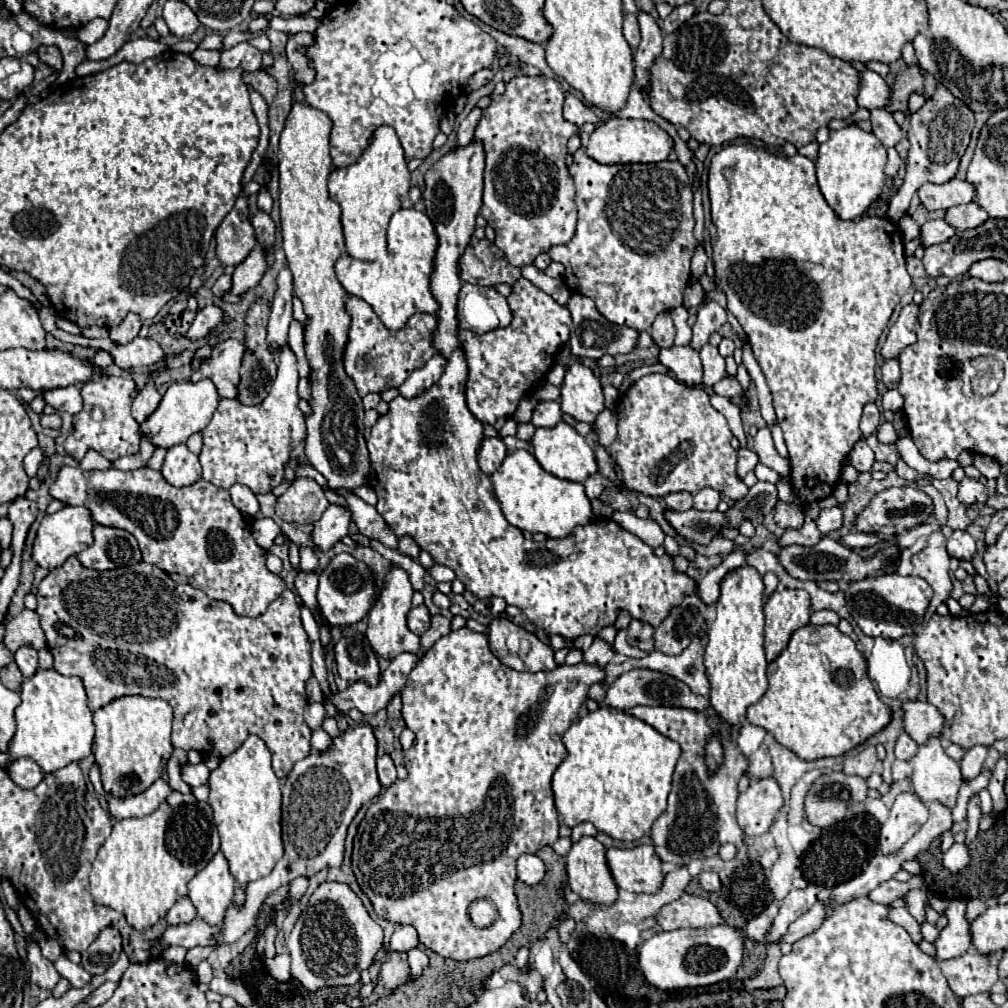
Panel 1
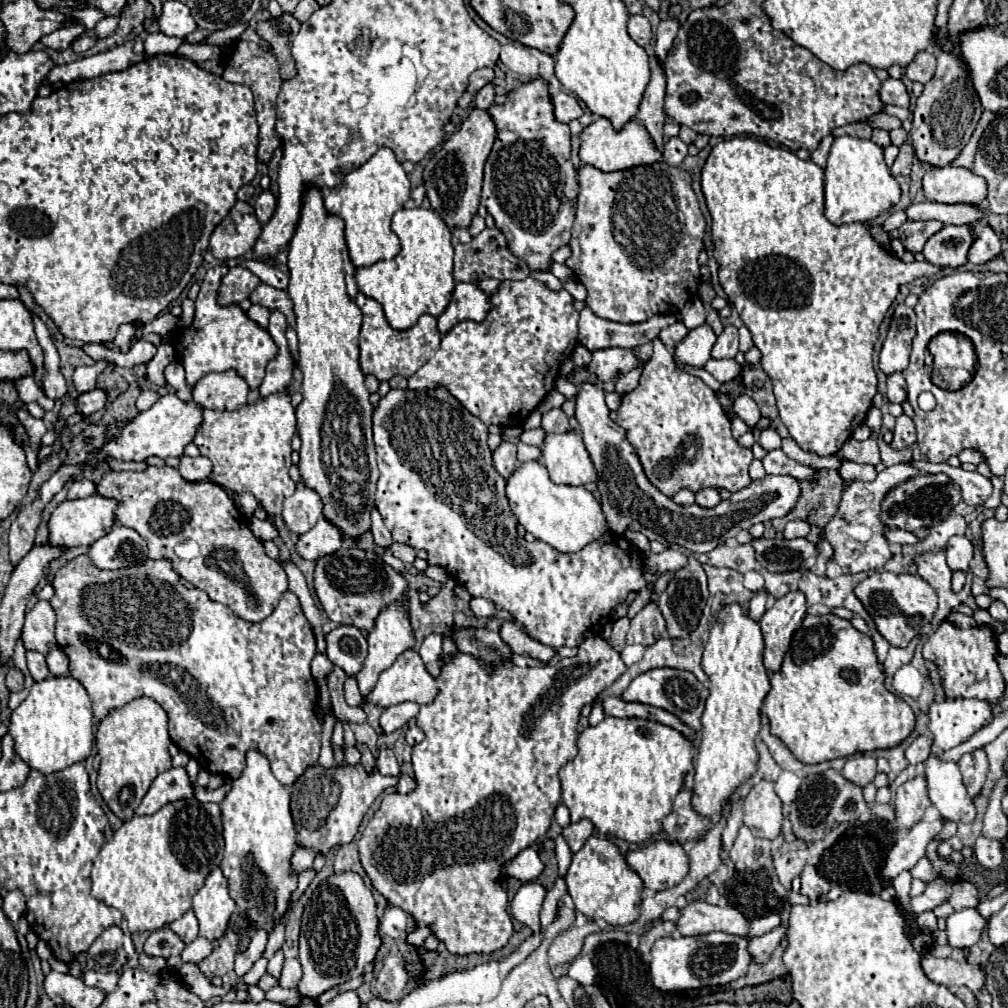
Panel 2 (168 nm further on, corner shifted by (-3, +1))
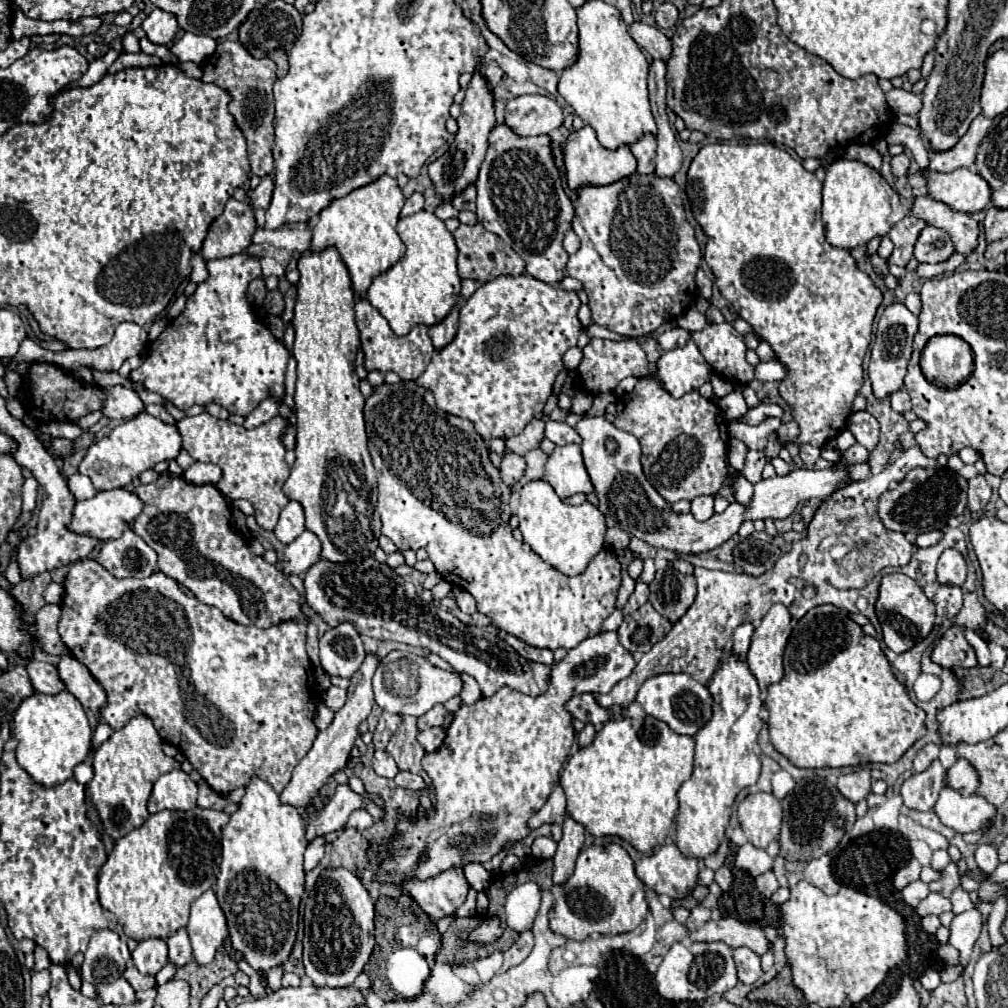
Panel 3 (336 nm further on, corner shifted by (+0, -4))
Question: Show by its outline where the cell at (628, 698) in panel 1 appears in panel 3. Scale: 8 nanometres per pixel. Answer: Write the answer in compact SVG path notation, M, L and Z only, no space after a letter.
M661 673L649 677L637 691L635 701L643 707L647 715L665 721L679 735L695 735L701 725L705 725L705 721L709 721L711 717L709 691L687 673Z

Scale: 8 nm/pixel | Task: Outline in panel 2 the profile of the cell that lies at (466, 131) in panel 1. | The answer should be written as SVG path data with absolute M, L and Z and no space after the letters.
M488 82L478 94L476 94L476 100L474 100L474 106L476 108L482 108L482 110L486 110L486 108L490 108L494 104L494 84L492 82Z

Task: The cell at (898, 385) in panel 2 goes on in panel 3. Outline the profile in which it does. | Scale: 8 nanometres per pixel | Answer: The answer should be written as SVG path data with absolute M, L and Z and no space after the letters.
M899 389L899 391L891 393L889 399L891 399L891 407L893 407L897 413L903 413L903 411L911 409L911 401L909 401L909 395L907 395L905 389Z

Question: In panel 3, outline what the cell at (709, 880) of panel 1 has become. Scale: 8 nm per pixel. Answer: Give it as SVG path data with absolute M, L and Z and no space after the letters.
M697 905L695 909L691 909L691 915L687 919L687 929L697 929L697 925L703 925L709 919L711 919L711 911L703 905Z

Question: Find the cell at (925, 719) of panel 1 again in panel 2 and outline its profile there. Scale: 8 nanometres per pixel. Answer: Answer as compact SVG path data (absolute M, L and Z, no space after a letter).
M944 700L930 706L928 730L934 736L934 748L950 750L970 740L984 728L996 712L988 700Z

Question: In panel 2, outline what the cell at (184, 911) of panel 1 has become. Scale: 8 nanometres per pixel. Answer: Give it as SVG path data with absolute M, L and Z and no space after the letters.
M186 912L182 918L174 920L170 924L170 928L184 940L184 944L190 944L192 940L198 938L198 920L196 920L194 912Z

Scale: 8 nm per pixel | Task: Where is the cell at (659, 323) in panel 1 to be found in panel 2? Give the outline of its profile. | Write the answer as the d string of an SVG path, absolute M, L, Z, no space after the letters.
M676 322L676 324L668 326L668 328L664 328L664 330L658 334L658 338L664 342L664 346L666 346L668 350L672 350L680 340L684 340L686 334L688 334L688 328L686 328L682 322Z

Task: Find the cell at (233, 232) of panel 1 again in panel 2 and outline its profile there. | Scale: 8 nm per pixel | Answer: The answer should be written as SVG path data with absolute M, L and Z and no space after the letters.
M238 200L228 216L214 228L210 236L210 252L222 262L244 256L254 248L260 232L262 224L258 222L254 208L248 202Z

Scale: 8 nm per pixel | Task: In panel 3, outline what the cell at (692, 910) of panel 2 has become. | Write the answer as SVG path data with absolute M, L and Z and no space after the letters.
M721 917L721 919L709 919L703 927L689 931L689 941L723 941L731 949L737 947L749 947L755 953L763 955L769 947L769 941L765 939L763 931L755 925L743 923L735 917Z

